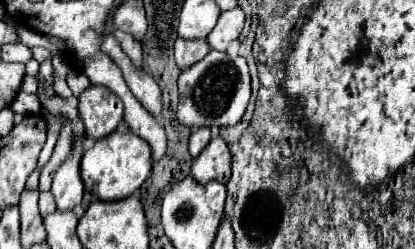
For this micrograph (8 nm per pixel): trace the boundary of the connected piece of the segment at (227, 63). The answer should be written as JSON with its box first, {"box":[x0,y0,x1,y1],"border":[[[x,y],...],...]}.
{"box":[177,50,251,128],"border":[[[211,50],[201,62],[183,70],[179,76],[177,120],[189,128],[233,126],[245,114],[249,96],[251,96],[251,78],[245,58]]]}

